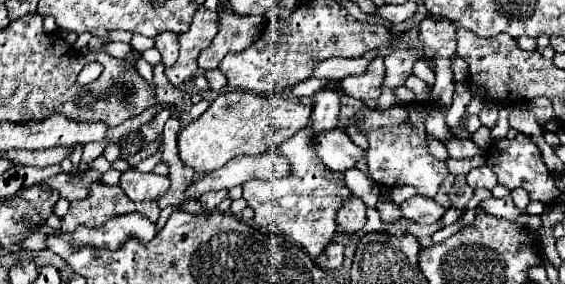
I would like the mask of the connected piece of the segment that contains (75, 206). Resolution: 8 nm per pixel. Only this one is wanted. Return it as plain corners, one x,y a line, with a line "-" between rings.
97,181
97,185
89,189
89,195
81,201
73,201
69,211
61,217
61,233
69,233
77,225
97,227
115,215
123,215
131,211
139,211
155,223
159,219
161,209
155,201
141,201
141,203
129,201
129,197
123,193
121,187
113,187

